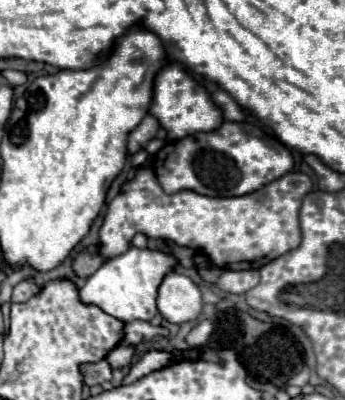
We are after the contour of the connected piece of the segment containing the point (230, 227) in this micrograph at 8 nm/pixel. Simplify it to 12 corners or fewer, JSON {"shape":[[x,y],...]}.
{"shape":[[140,169],[108,205],[100,253],[136,233],[260,269],[300,245],[310,191],[290,171],[242,197],[166,195]]}

